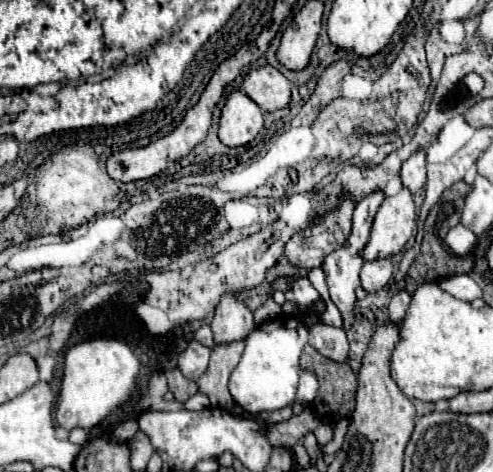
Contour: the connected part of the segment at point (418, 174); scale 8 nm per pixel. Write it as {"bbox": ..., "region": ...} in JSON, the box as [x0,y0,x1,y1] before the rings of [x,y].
{"bbox":[401,151,425,195],"region":[[[417,151],[413,153],[401,167],[401,183],[415,195],[417,191],[421,191],[425,187],[425,151]]]}

